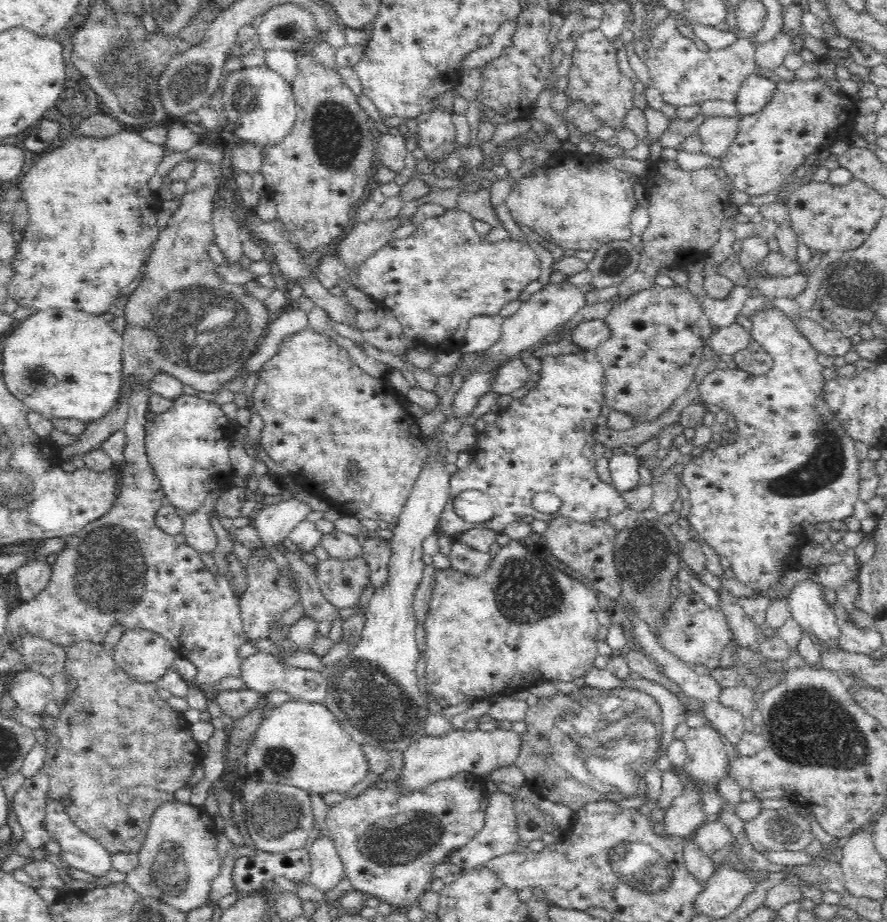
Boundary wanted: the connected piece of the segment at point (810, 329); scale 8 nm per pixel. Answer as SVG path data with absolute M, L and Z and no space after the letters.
M799 315L796 320L798 329L812 343L812 346L820 353L832 356L844 356L853 348L850 337L840 331L824 331L812 320Z

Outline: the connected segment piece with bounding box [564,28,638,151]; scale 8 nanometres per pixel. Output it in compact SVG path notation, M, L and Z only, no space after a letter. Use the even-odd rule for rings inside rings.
M599 28L586 31L578 36L576 46L570 56L572 64L568 68L568 86L564 89L568 102L581 104L592 115L614 131L615 143L624 151L632 151L637 146L638 136L632 128L628 128L626 115L634 106L634 81L622 72L618 50L614 41L610 40Z

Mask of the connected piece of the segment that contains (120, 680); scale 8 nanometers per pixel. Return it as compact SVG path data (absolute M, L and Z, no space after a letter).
M81 641L66 648L66 662L64 668L64 676L67 679L76 681L72 684L72 688L68 689L68 694L64 696L64 704L60 706L60 713L53 717L54 724L48 728L44 726L44 722L40 719L48 718L45 709L42 709L37 715L39 728L36 733L40 736L45 752L45 759L40 767L39 773L47 776L46 796L48 799L57 800L62 803L62 810L72 819L72 822L80 828L80 830L95 840L102 848L105 848L109 854L128 854L128 852L139 852L144 844L147 830L155 810L162 804L168 801L176 801L176 792L184 786L190 786L192 781L190 778L194 770L194 766L202 761L203 751L198 742L195 740L191 732L191 721L184 718L183 712L178 712L176 707L167 700L167 702L158 695L159 686L154 682L144 682L137 680L132 674L123 670L120 666L115 664L113 656L108 653L103 647L102 643L90 643Z

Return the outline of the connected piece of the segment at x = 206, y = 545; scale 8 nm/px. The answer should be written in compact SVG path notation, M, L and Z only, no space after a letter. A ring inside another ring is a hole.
M215 489L195 509L175 507L175 513L181 520L181 532L185 536L185 543L193 546L199 554L209 553L217 543L217 534L212 526L213 504L217 494L222 490Z

